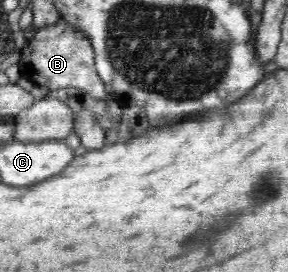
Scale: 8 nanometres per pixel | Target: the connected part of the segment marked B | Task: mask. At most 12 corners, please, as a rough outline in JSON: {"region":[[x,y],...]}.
{"region":[[62,18],[20,50],[21,76],[104,100],[94,47]]}

